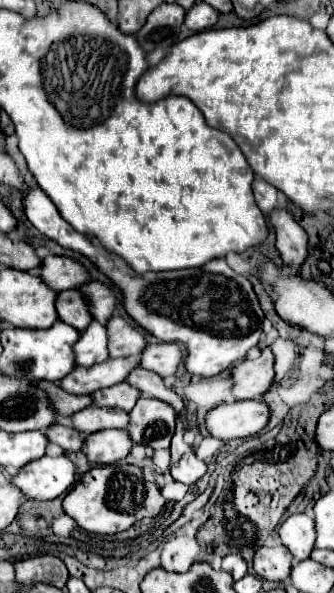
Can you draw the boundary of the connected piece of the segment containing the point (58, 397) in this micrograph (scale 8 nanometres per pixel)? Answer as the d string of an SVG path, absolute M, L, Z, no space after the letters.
M41 381L39 387L43 387L47 391L47 397L51 401L51 407L53 411L59 415L59 417L71 417L73 413L85 409L91 405L91 397L89 395L83 395L83 397L77 397L77 395L71 395L67 391L63 391L59 387L59 383L51 383L51 381Z

